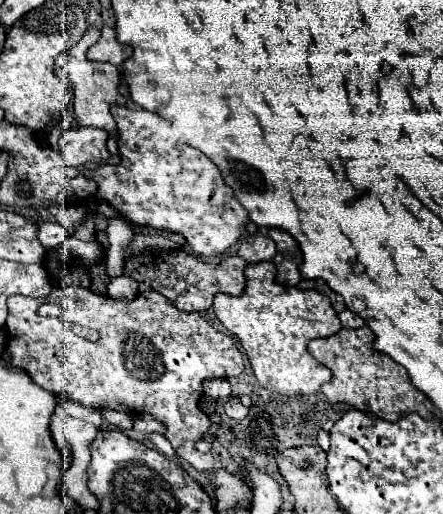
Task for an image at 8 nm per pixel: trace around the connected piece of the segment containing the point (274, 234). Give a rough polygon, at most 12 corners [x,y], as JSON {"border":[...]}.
{"border":[[271,229],[277,243],[277,283],[297,285],[303,253],[283,229]]}

